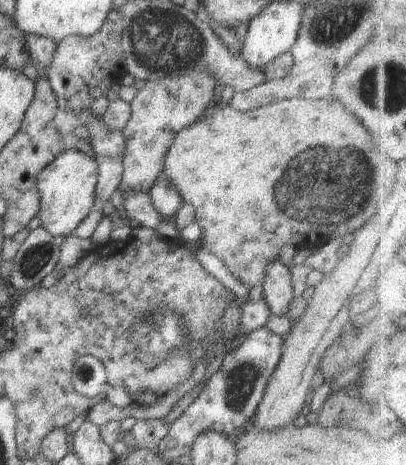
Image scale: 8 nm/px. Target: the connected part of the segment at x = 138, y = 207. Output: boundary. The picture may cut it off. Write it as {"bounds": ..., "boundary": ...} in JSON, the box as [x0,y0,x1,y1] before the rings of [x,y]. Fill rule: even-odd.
{"bounds":[122,189,163,230],"boundary":[[[124,189],[122,197],[124,197],[124,211],[128,213],[133,223],[142,228],[156,230],[163,218],[154,209],[149,195],[144,195],[140,191],[130,193],[128,189]]]}

